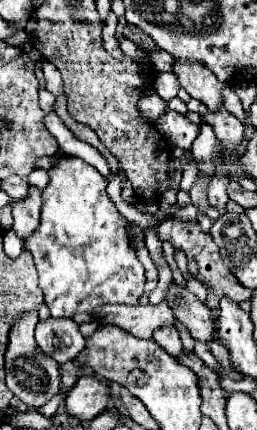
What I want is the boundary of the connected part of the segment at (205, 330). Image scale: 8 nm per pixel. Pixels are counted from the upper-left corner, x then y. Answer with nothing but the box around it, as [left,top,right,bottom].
[165,283,215,343]

